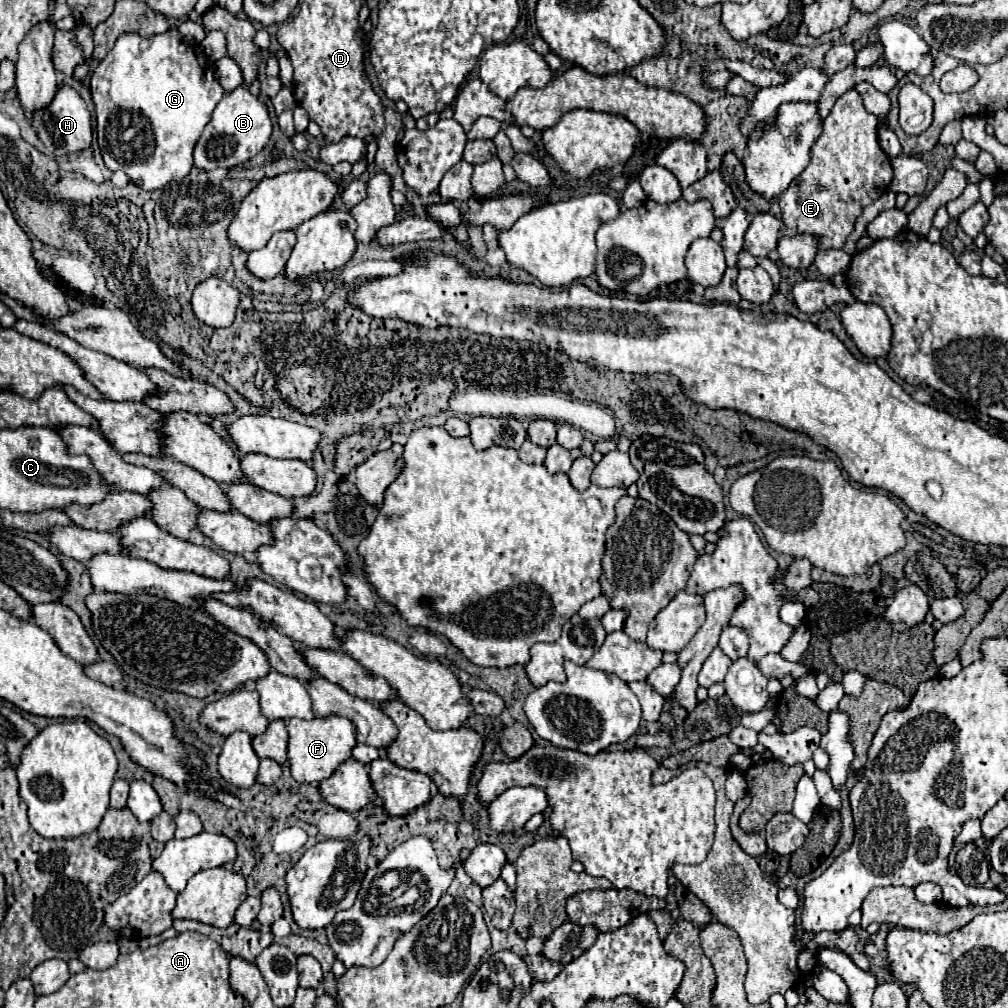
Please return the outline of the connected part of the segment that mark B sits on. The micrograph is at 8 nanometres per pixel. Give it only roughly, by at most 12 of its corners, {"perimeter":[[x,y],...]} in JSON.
{"perimeter":[[246,86],[224,94],[194,166],[242,164],[268,144],[268,106]]}

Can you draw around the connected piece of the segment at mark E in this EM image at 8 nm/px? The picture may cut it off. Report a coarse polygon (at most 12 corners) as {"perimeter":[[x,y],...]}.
{"perimeter":[[836,100],[780,194],[784,236],[844,246],[892,180],[880,120]]}

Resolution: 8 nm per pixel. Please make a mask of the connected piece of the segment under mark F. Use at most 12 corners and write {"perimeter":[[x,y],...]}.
{"perimeter":[[342,716],[290,718],[292,778],[316,784],[352,758]]}

